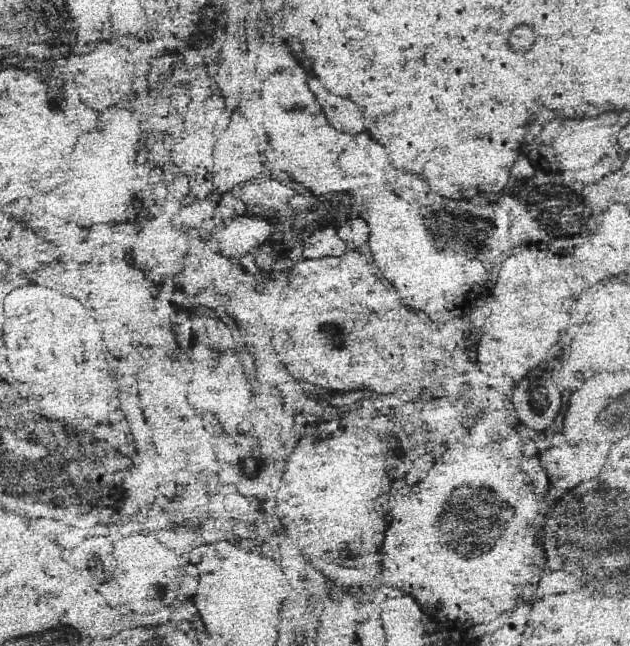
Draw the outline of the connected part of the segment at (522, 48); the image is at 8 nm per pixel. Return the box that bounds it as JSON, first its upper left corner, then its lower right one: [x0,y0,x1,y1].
[511,26,535,52]

